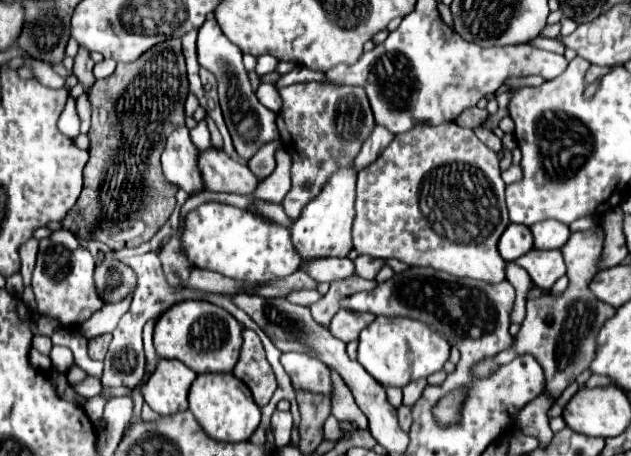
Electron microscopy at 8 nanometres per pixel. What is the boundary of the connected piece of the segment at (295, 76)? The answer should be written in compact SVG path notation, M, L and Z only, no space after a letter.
M297 65L291 72L281 76L277 81L276 88L280 89L295 83L316 81L318 83L330 83L323 72L313 71L304 66Z

